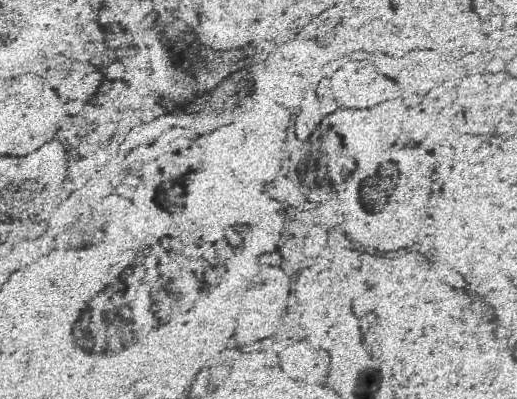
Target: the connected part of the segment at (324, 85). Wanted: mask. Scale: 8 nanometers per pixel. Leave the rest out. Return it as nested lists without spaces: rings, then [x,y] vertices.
[[[321,80],[321,82],[319,82],[317,94],[319,94],[319,104],[321,104],[323,114],[331,114],[331,112],[337,110],[337,102],[335,102],[331,90],[329,90],[329,80]]]

